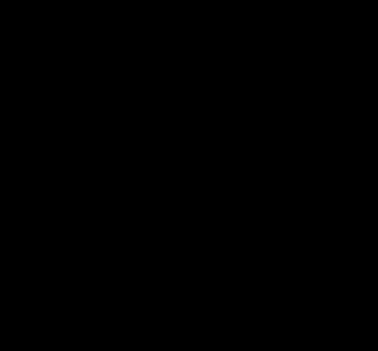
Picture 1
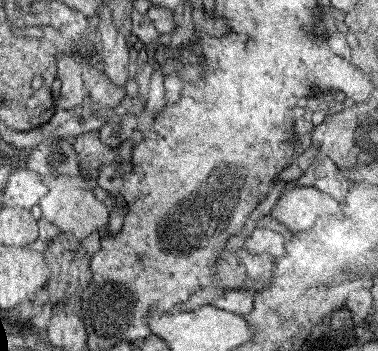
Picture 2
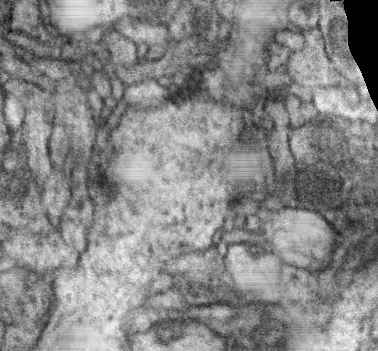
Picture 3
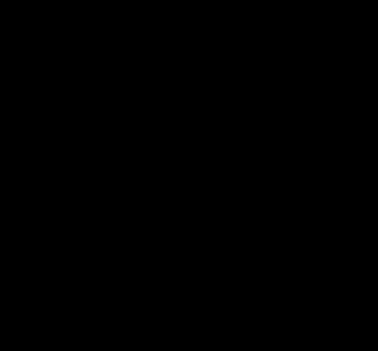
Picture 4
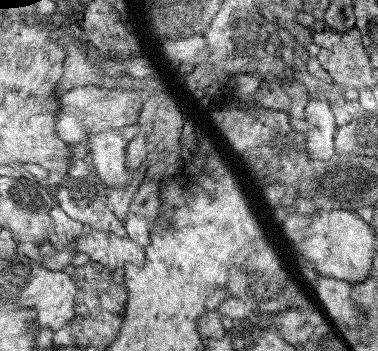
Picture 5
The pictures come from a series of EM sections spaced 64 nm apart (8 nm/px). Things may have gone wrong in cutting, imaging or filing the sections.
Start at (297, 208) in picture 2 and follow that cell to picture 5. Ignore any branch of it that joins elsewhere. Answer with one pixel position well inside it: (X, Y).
(339, 243)

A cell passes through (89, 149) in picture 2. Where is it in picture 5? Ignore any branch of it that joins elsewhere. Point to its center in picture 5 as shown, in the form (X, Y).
(118, 198)

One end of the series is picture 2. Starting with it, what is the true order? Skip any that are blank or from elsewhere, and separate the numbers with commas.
2, 3, 5

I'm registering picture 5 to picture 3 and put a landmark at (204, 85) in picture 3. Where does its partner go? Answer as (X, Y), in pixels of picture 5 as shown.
(237, 92)

